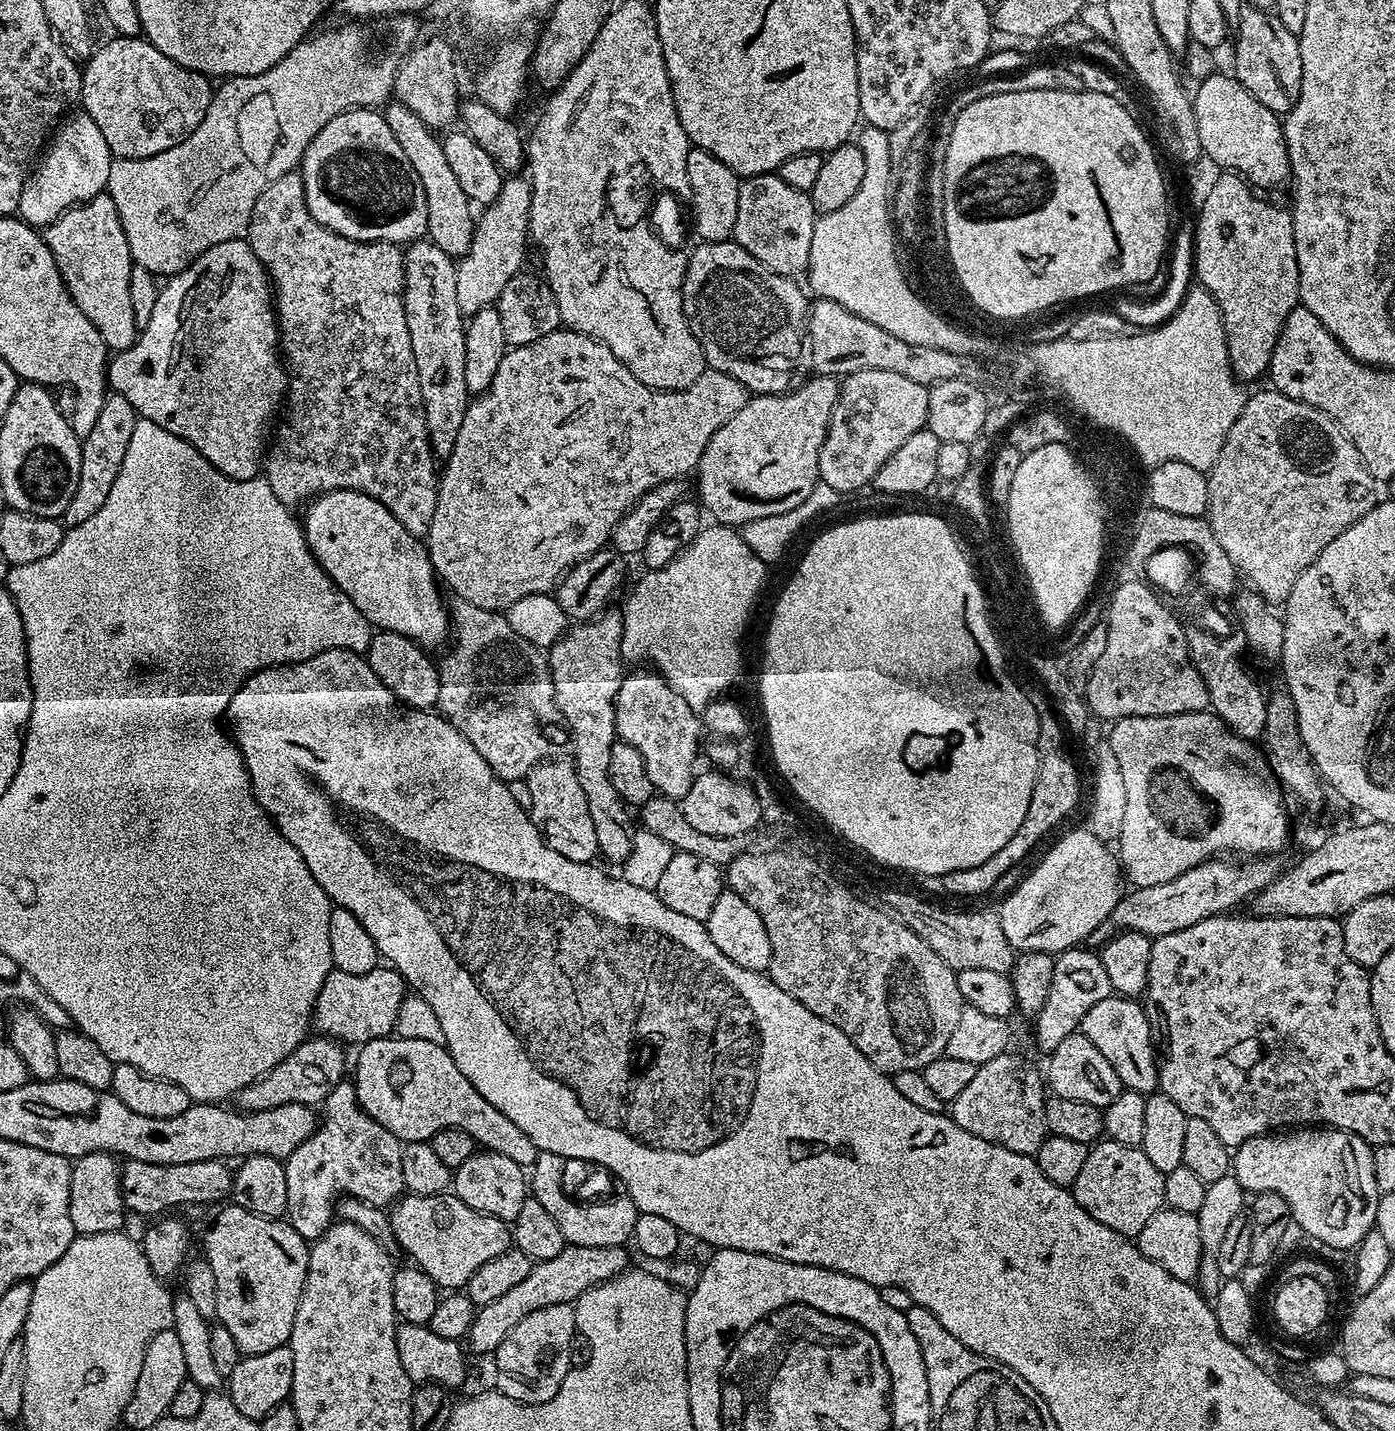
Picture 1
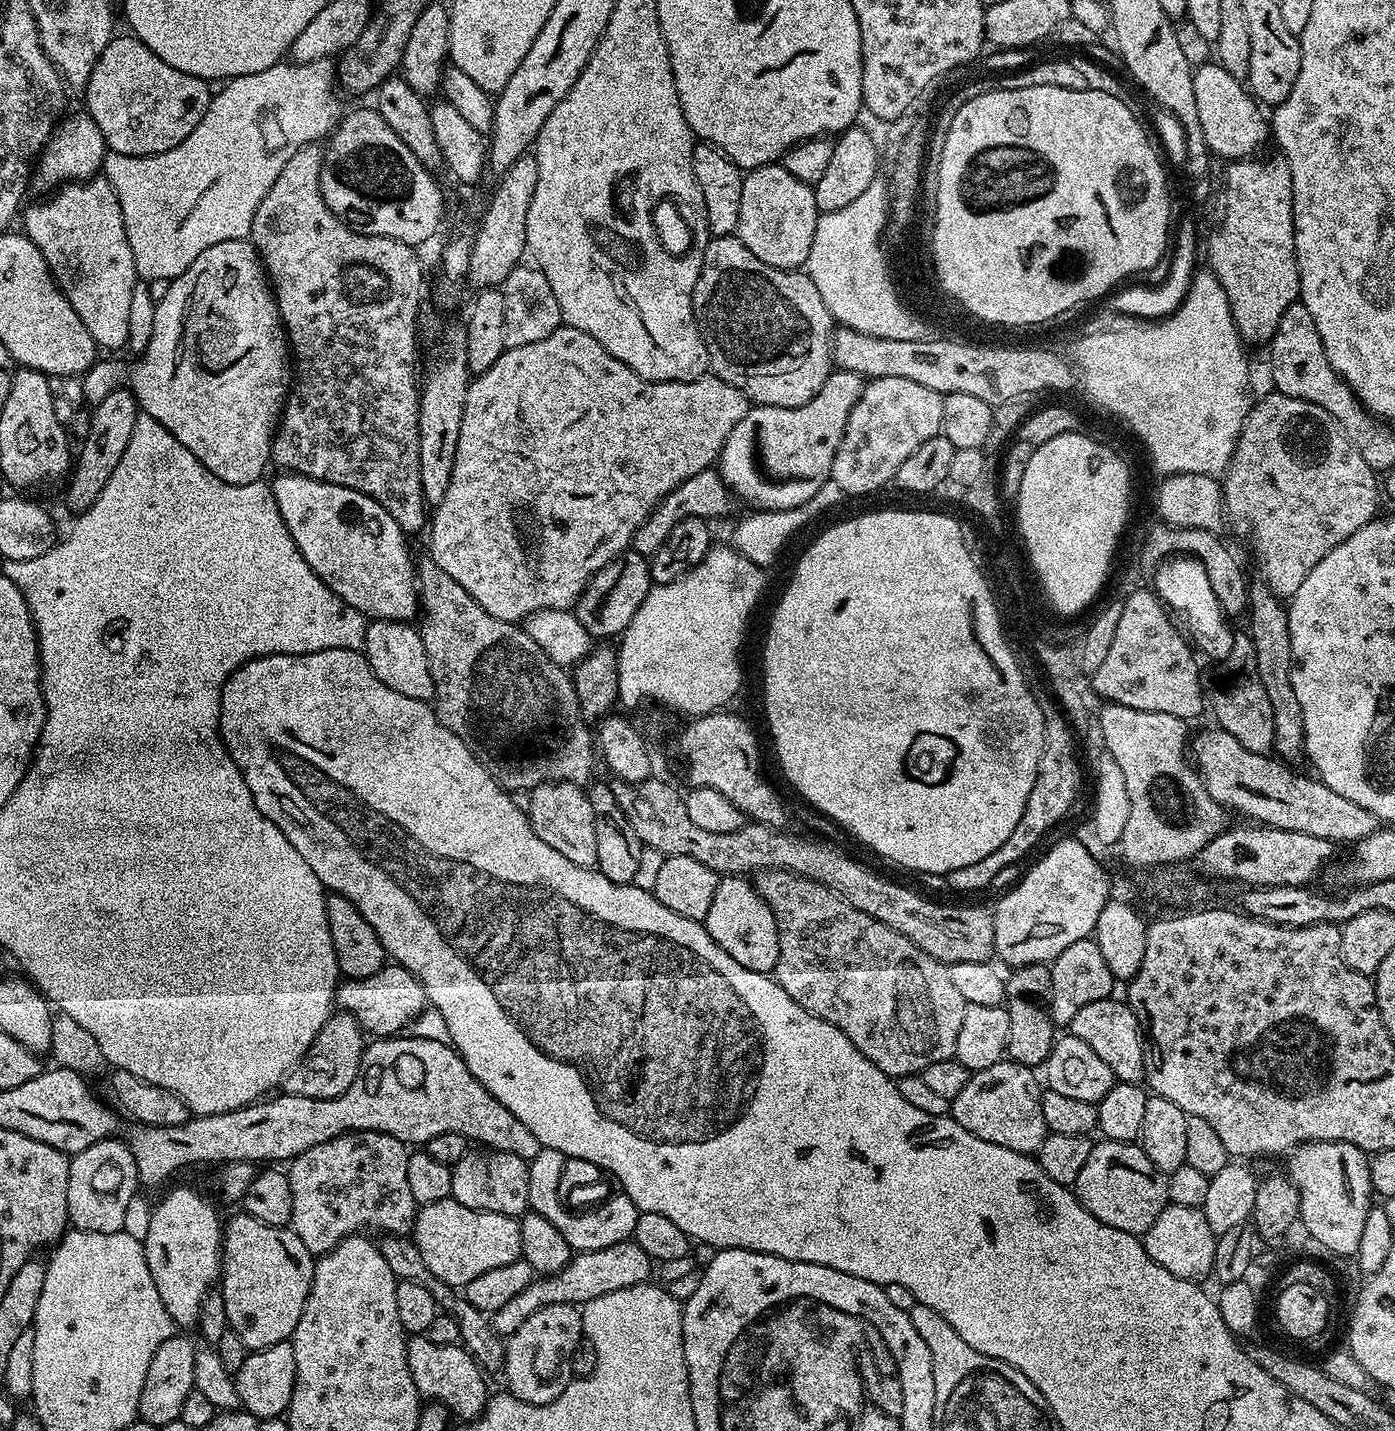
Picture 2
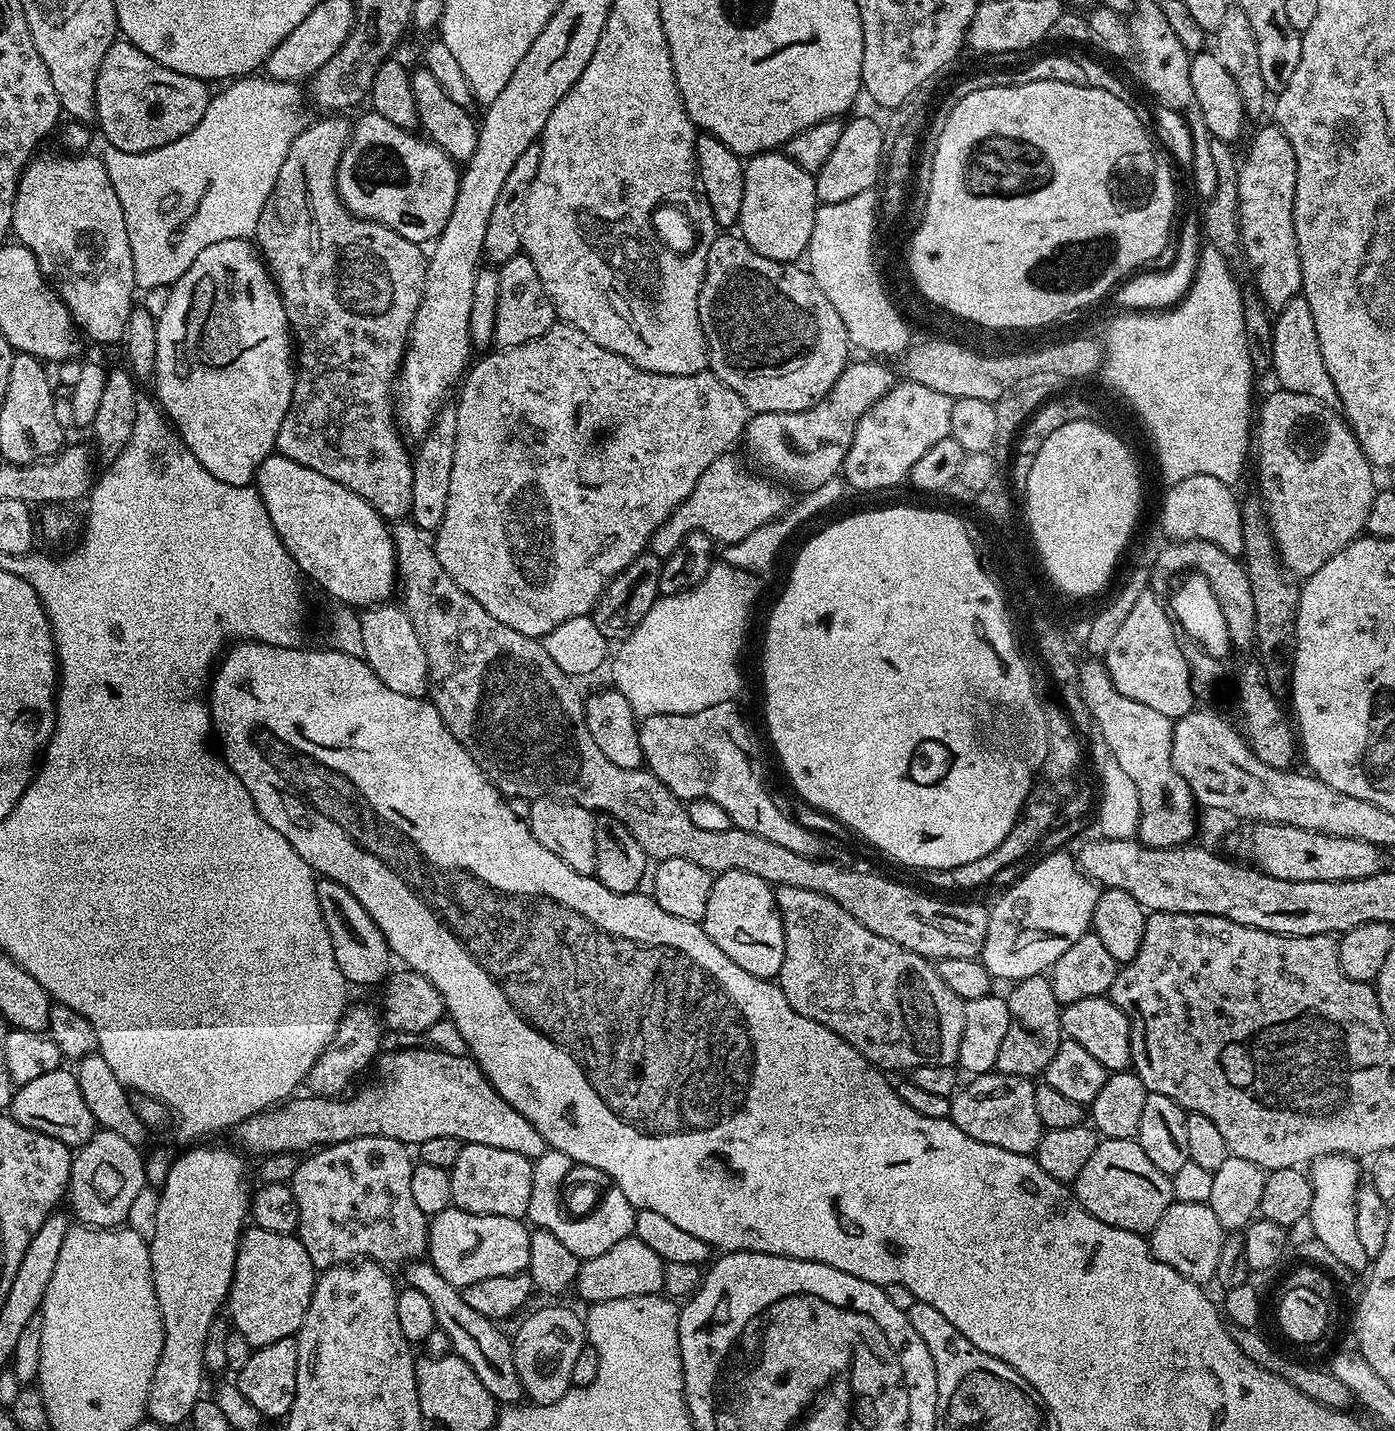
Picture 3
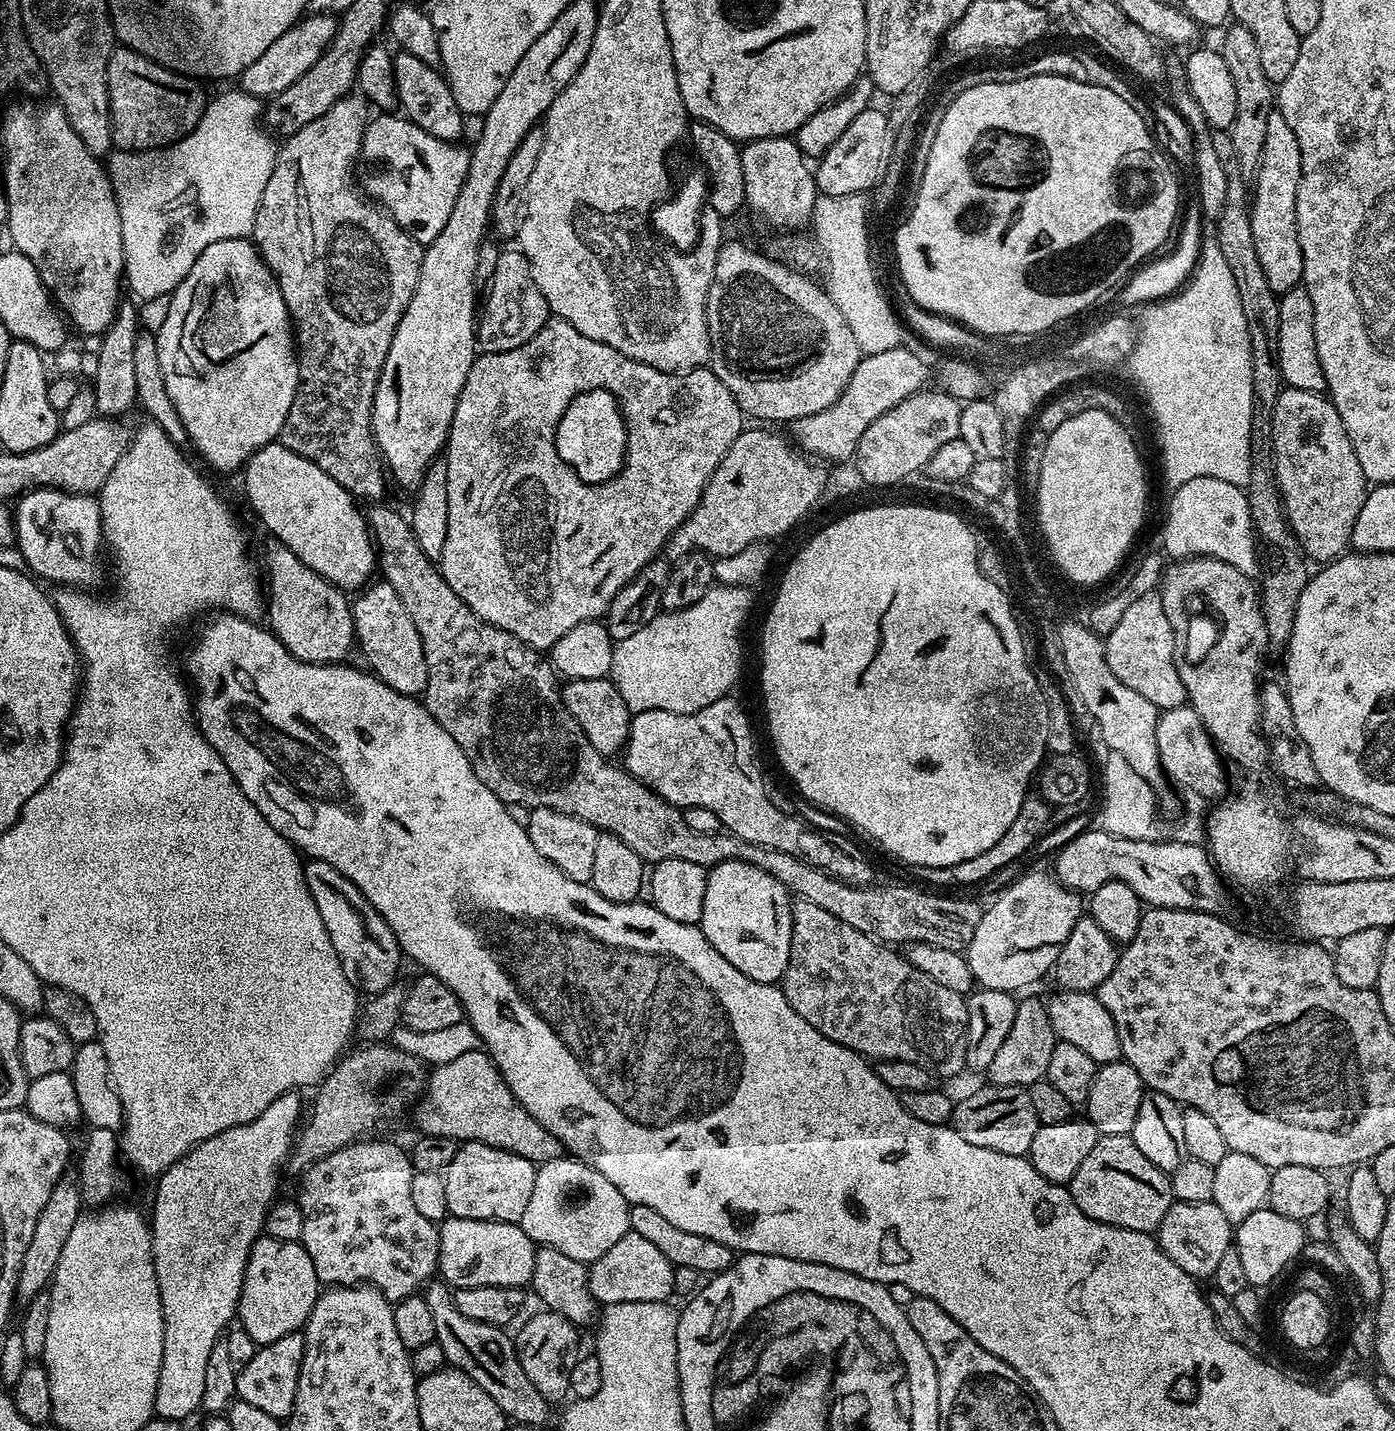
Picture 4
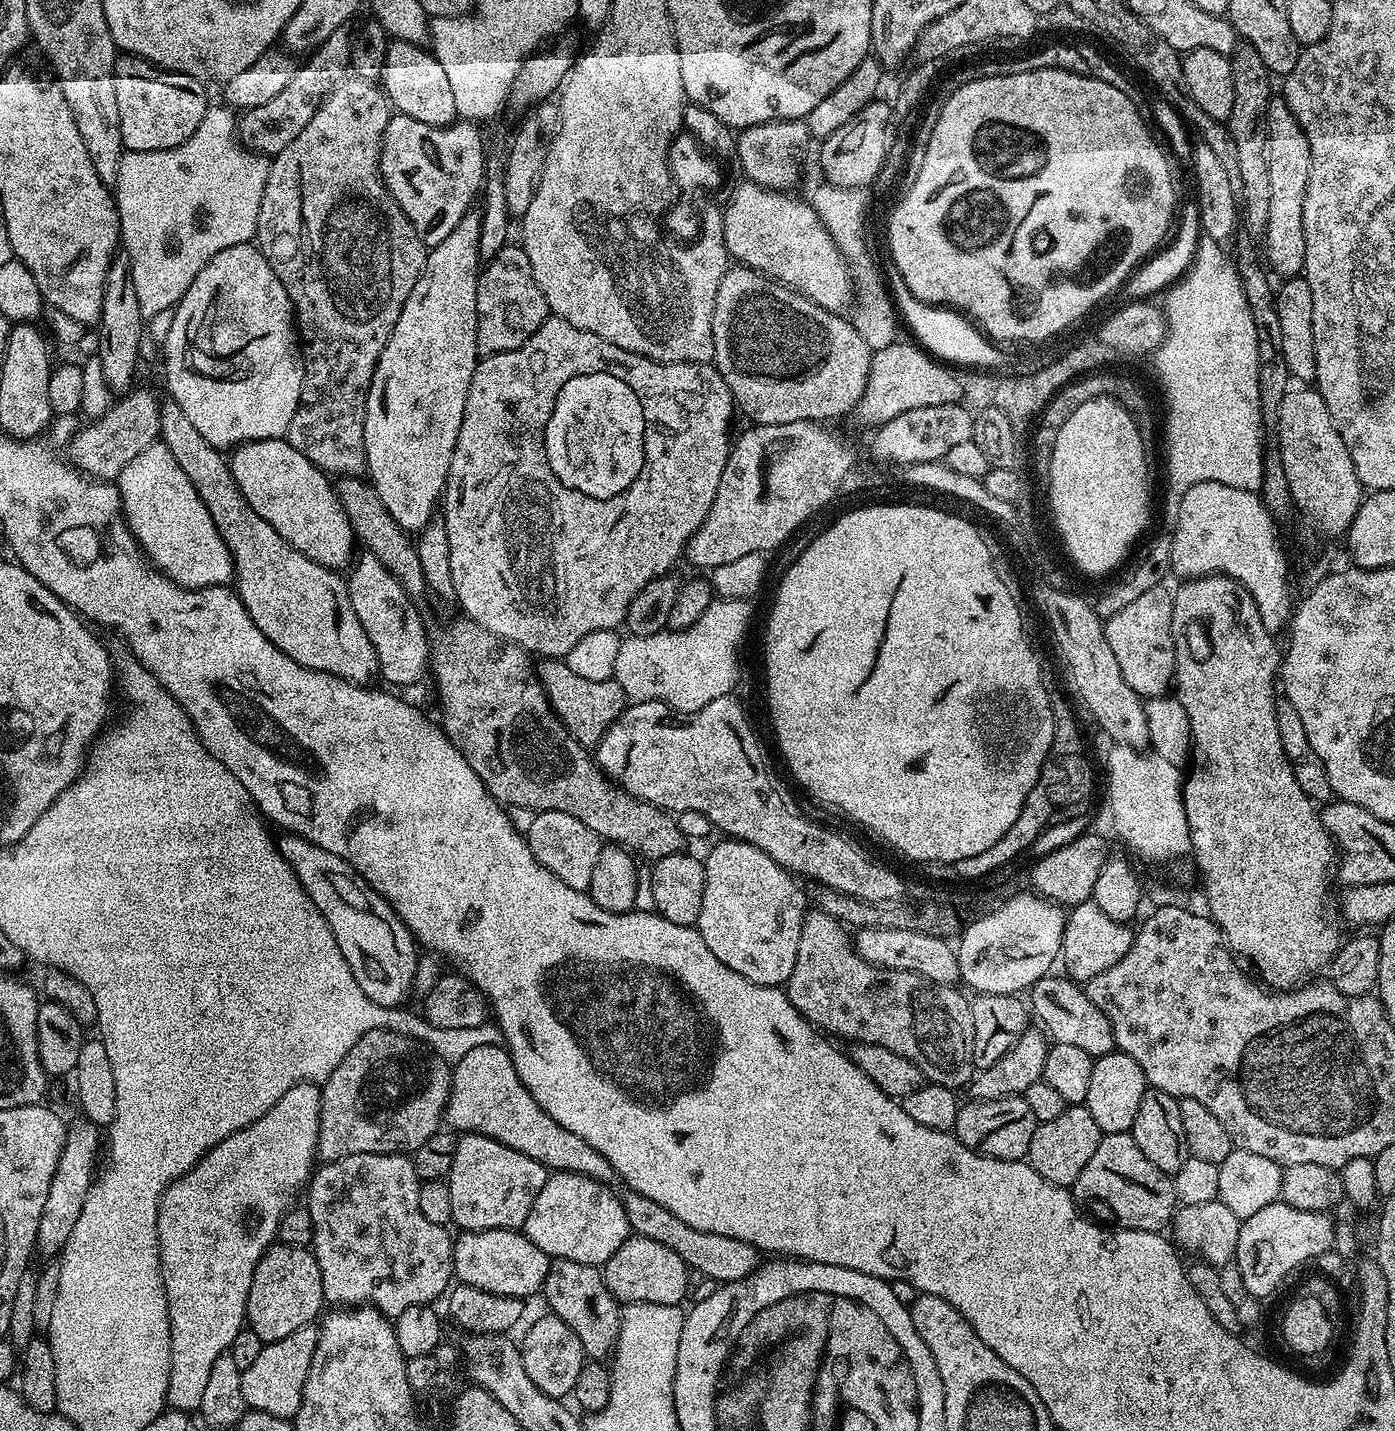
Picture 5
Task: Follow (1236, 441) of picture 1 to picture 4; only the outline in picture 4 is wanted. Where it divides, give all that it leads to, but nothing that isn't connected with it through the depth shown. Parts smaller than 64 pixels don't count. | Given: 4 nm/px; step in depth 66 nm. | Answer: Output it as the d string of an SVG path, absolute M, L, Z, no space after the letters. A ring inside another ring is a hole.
M1290 387L1280 391L1278 402L1274 402L1272 425L1276 481L1280 487L1280 497L1284 500L1288 525L1292 527L1292 533L1309 561L1331 562L1337 556L1345 555L1346 549L1351 545L1354 522L1358 519L1358 512L1362 510L1370 487L1368 479L1362 474L1358 454L1354 454L1354 446L1346 434L1346 426L1342 426L1342 418L1338 418L1338 410L1327 395Z

